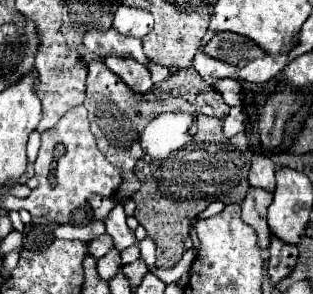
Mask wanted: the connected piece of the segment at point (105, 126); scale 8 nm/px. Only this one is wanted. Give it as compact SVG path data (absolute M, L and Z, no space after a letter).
M90 61L88 65L88 77L86 77L86 101L84 107L88 109L88 117L92 123L92 133L96 135L98 141L98 149L106 155L106 159L120 167L122 173L132 171L136 161L142 159L144 151L140 147L140 135L144 131L144 127L152 121L152 117L160 115L162 111L172 109L174 103L180 101L144 101L140 93L128 89L128 85L124 81L120 81L120 77L116 77L116 73L112 73L104 61Z

